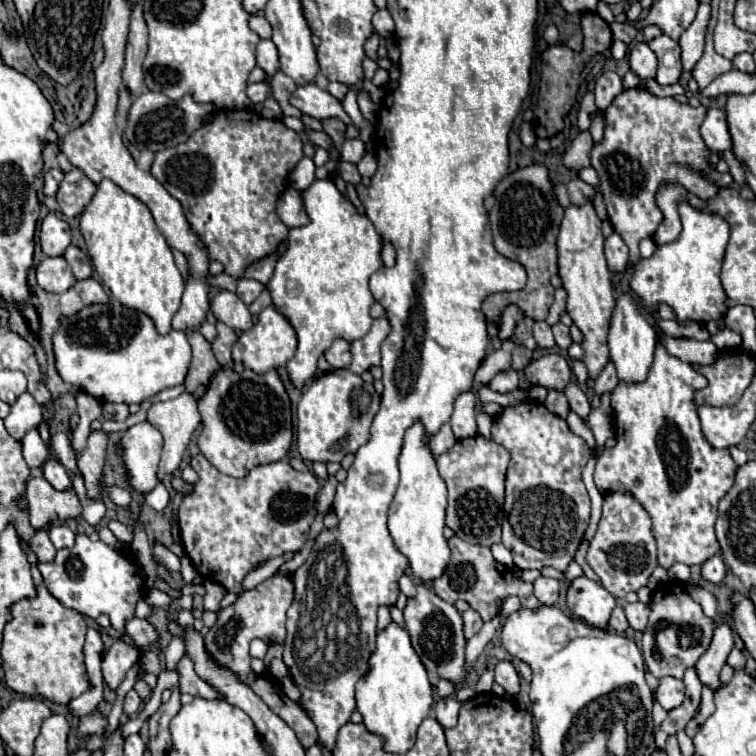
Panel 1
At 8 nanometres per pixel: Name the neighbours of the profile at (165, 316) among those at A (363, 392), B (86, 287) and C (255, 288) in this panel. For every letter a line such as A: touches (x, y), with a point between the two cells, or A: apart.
A: apart
B: touches (102, 285)
C: apart

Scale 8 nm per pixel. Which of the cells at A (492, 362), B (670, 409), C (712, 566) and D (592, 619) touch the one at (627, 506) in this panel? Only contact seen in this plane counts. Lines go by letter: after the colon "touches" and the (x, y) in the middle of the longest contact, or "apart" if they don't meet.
A: apart
B: touches (646, 512)
C: apart
D: touches (609, 592)

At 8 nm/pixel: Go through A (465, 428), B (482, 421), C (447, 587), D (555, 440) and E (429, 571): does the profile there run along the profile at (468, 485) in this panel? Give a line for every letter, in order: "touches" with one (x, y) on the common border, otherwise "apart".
A: touches (466, 437)
B: touches (483, 435)
C: touches (471, 543)
D: touches (506, 470)
E: touches (446, 490)

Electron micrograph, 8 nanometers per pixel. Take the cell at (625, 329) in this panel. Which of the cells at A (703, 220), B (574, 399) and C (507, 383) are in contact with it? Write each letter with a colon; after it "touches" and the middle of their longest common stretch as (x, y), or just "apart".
A: touches (639, 301)
B: apart
C: apart

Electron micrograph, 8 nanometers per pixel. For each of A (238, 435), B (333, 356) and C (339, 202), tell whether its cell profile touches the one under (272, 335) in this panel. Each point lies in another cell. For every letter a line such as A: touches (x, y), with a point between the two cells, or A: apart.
A: touches (260, 373)
B: apart
C: touches (291, 327)

